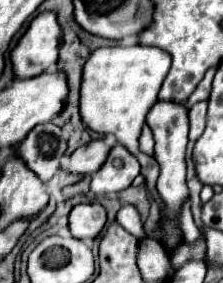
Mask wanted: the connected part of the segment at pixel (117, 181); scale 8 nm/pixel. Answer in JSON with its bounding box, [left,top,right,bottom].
[91,145,141,195]

